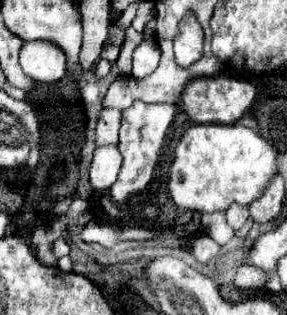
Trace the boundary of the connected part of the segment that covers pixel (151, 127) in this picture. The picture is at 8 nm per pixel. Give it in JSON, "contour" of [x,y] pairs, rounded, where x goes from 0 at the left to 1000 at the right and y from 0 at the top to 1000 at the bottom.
{"contour":[[[491,317],[429,356],[422,413],[415,413],[415,476],[429,489],[429,527],[422,527],[415,565],[387,590],[387,622],[401,641],[436,641],[449,622],[491,616],[512,603],[533,565],[540,521],[561,489],[582,406],[596,400],[610,356],[617,356],[617,337],[603,330],[505,330]]]}

